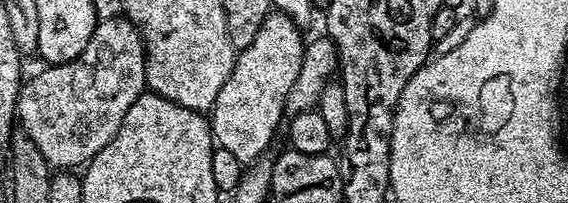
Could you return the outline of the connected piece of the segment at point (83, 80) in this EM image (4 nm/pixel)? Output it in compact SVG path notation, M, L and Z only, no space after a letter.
M117 16L118 18L103 17L95 26L92 36L88 40L88 48L84 48L81 58L72 60L71 62L61 62L59 66L47 65L46 70L42 70L39 74L34 74L25 79L22 83L22 90L18 94L18 113L16 115L17 125L30 137L32 144L36 144L36 148L40 148L40 156L44 156L44 160L52 168L78 168L85 167L87 162L92 159L106 147L106 145L114 139L116 132L120 128L120 124L124 120L124 116L128 112L128 108L132 108L132 104L136 104L136 100L147 89L146 85L146 43L138 28L130 22L125 16Z

